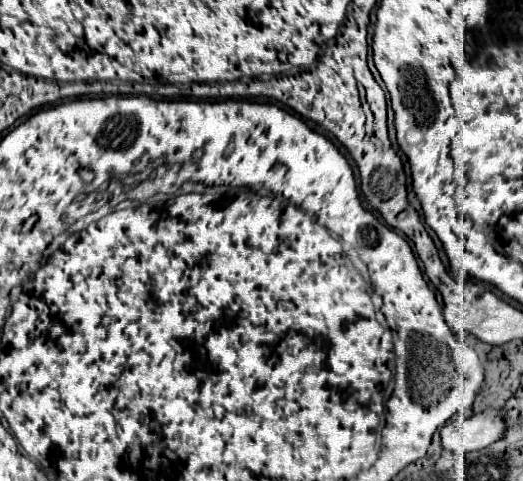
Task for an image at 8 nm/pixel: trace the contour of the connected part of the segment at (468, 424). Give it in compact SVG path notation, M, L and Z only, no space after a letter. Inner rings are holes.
M477 414L451 422L439 430L441 446L453 454L483 450L503 438L503 420L497 414Z

